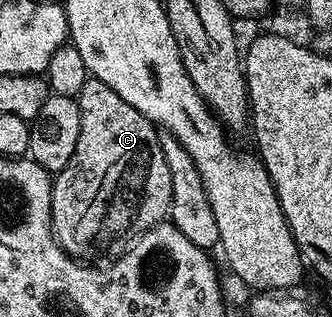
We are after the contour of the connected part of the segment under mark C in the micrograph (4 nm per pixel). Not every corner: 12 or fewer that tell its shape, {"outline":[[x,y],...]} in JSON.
{"outline":[[89,76],[52,234],[88,259],[169,216],[157,126]]}

